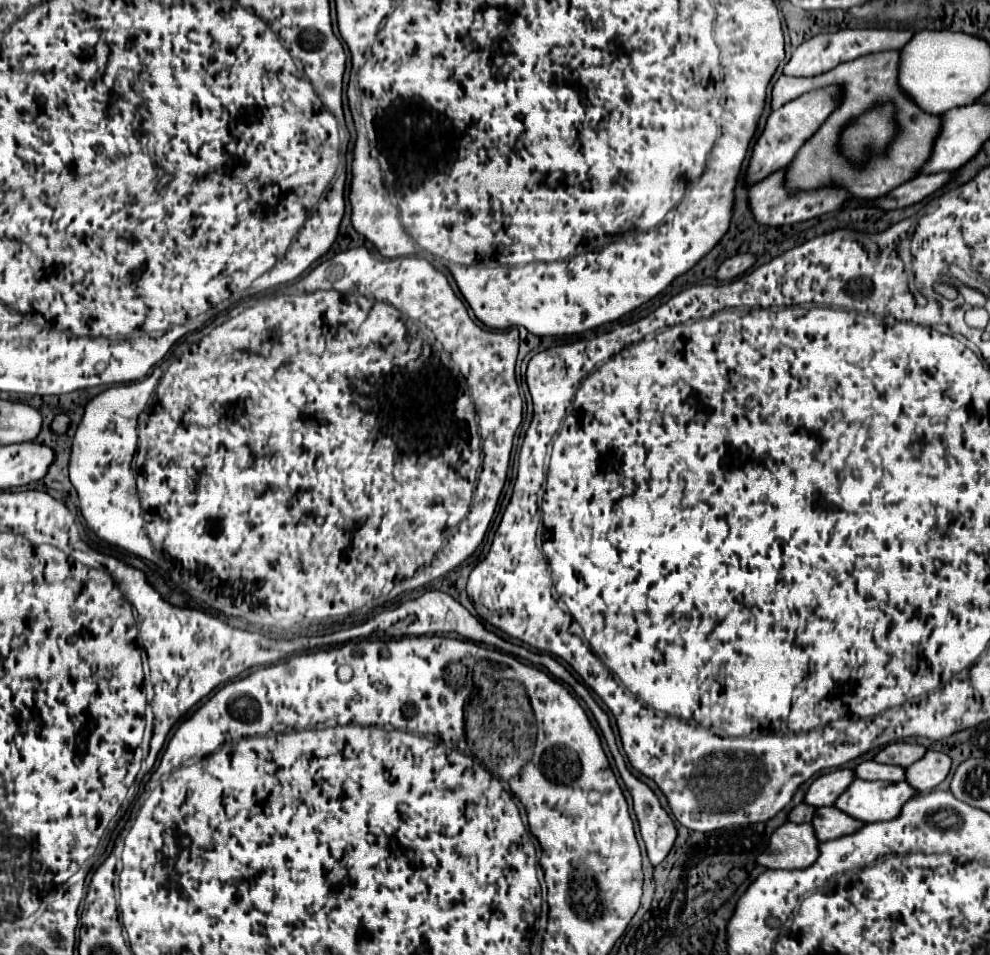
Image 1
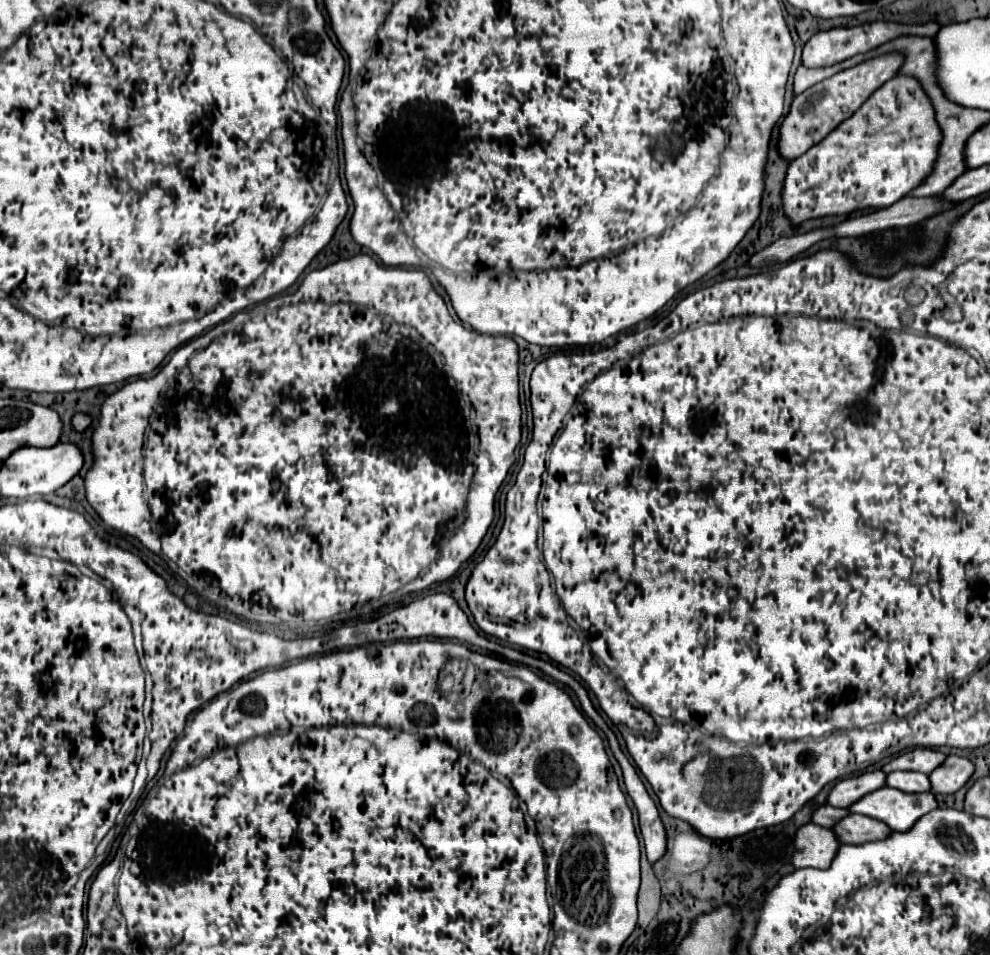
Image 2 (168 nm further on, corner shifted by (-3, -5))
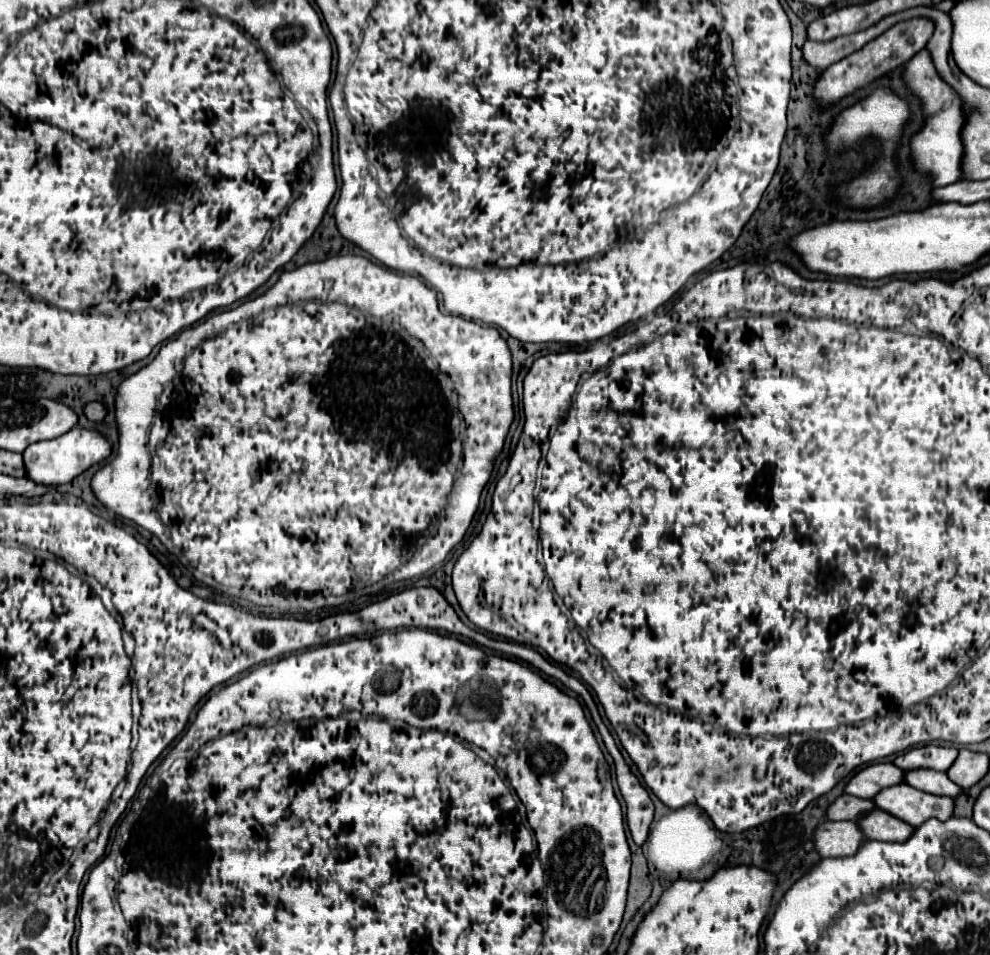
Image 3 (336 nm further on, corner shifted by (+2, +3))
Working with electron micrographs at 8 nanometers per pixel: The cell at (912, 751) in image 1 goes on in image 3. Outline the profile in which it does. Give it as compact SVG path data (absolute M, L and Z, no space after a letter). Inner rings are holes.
M929 744L929 746L919 746L919 748L911 748L903 754L899 754L893 764L903 768L903 770L913 770L913 768L931 768L931 770L941 770L941 772L947 772L947 768L955 762L957 758L957 748L949 746L949 748L943 748L943 746L935 746L935 744Z

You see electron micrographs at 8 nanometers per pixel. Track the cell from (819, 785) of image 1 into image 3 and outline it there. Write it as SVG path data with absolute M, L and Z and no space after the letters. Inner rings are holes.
M877 762L859 770L845 784L845 794L859 796L859 798L873 798L879 790L887 786L895 786L899 782L903 782L903 770L899 770L891 762Z

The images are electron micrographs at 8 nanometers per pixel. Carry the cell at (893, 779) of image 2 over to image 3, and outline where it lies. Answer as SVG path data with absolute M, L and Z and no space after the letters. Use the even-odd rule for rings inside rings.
M917 768L915 772L905 772L903 782L907 782L909 786L921 790L921 792L929 792L929 794L941 794L941 796L957 796L961 792L961 788L957 784L953 784L945 772L937 772L937 770L923 770Z

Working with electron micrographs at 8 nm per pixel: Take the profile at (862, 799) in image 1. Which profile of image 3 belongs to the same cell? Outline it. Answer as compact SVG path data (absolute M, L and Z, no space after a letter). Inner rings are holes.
M895 784L895 788L883 788L879 796L871 798L877 808L889 812L891 816L911 824L921 826L929 818L947 820L953 814L953 798L935 796L911 788L909 784Z

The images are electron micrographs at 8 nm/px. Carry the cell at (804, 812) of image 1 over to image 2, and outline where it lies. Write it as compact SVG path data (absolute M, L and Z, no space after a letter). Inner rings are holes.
M826 804L814 812L812 822L818 826L824 826L824 828L834 828L848 814L850 814L850 810L846 810L846 808L834 808L834 806Z

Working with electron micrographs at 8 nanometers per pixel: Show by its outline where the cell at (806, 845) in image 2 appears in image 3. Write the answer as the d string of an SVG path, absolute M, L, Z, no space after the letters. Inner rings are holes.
M821 822L813 830L813 844L821 858L827 856L851 856L857 852L865 836L855 822Z

